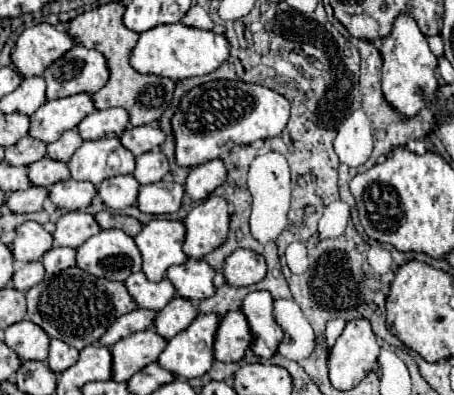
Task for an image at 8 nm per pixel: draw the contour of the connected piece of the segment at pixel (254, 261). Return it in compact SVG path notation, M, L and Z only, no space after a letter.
M239 248L235 250L223 266L223 276L231 286L253 286L267 274L265 258L257 252Z

